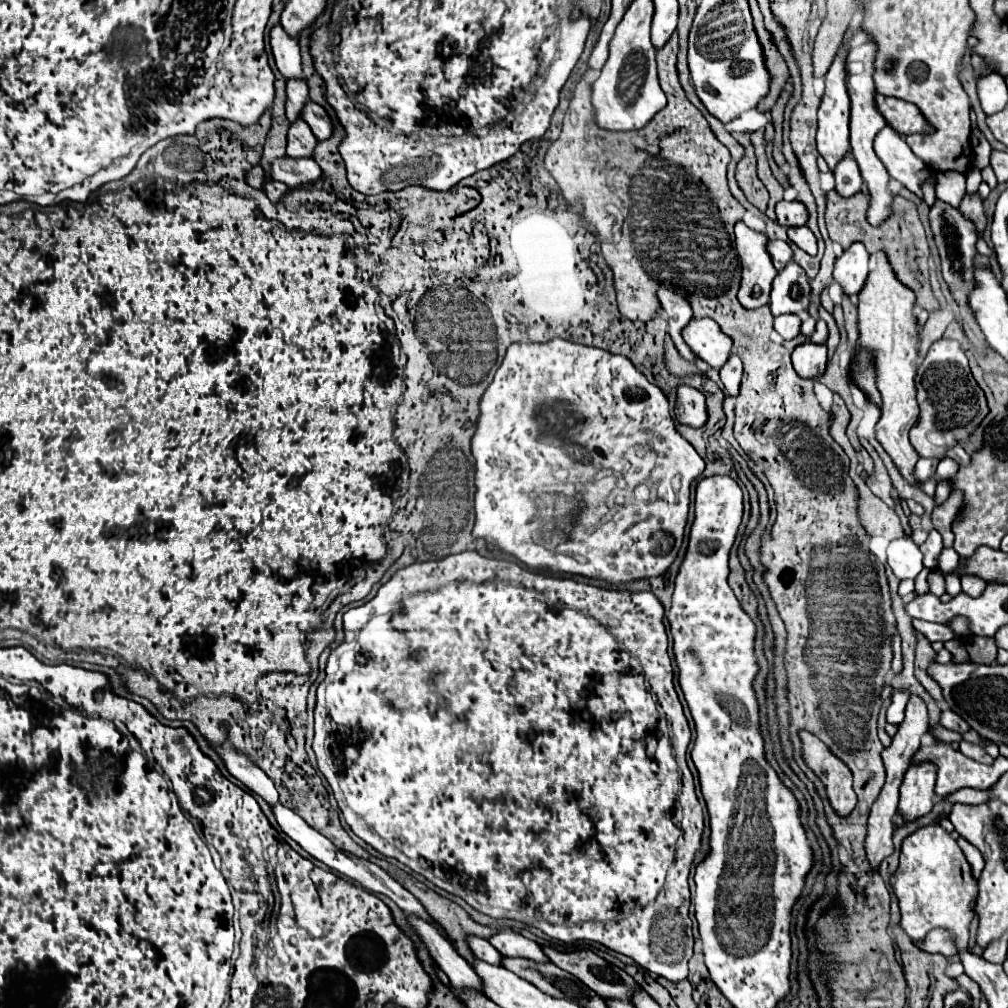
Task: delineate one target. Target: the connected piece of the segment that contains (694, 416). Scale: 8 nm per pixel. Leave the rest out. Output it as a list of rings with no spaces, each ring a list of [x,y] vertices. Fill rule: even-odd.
[[[678,386],[678,404],[676,404],[674,416],[678,418],[680,424],[702,428],[708,420],[708,408],[706,408],[704,394],[690,386]]]

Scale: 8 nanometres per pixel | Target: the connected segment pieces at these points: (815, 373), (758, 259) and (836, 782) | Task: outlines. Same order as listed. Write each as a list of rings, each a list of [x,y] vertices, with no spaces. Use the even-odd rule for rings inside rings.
[[[804,342],[792,352],[792,364],[802,378],[820,378],[826,372],[826,346]]]
[[[736,222],[736,252],[742,262],[742,282],[738,300],[746,308],[760,308],[770,300],[770,286],[778,270],[768,254],[768,236],[764,232],[748,228],[744,222]]]
[[[800,732],[804,744],[804,758],[808,766],[822,778],[826,784],[826,792],[830,798],[832,808],[838,814],[850,814],[856,806],[856,794],[852,790],[852,772],[840,758],[836,758],[830,748],[814,738],[810,732]]]

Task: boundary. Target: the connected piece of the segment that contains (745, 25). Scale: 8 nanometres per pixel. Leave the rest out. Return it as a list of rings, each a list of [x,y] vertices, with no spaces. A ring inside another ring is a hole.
[[[742,22],[742,34],[734,34],[728,38],[726,34],[720,36],[714,34],[714,30],[704,30],[704,40],[696,42],[694,48],[690,74],[698,98],[720,122],[730,122],[742,112],[756,108],[758,102],[766,98],[772,84],[772,74],[766,68],[764,60],[764,48],[758,42],[752,22]]]

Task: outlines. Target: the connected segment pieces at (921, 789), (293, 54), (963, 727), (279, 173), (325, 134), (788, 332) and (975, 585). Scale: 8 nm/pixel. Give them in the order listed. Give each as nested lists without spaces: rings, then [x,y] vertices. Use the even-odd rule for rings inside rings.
[[[914,762],[910,764],[904,782],[900,786],[900,814],[904,820],[914,820],[922,814],[928,814],[934,806],[934,782],[936,766],[932,762]]]
[[[280,26],[272,28],[270,32],[270,46],[272,54],[276,58],[276,66],[280,74],[288,78],[298,78],[304,80],[304,70],[302,70],[302,56],[300,56],[300,46],[294,38],[290,38]]]
[[[950,708],[942,712],[942,720],[940,720],[940,722],[942,722],[944,728],[954,730],[954,732],[960,732],[960,734],[964,734],[964,732],[970,730],[970,726],[966,724],[966,720],[962,720],[962,718],[960,718],[958,714],[954,714]]]
[[[280,158],[272,164],[270,176],[278,182],[284,182],[288,188],[298,188],[304,184],[314,184],[322,178],[322,168],[314,158]]]
[[[308,102],[306,110],[302,114],[302,120],[308,122],[308,126],[312,128],[314,136],[318,140],[328,140],[332,136],[332,132],[334,132],[334,126],[332,126],[332,120],[330,120],[328,112],[316,102]]]
[[[784,314],[774,318],[774,330],[784,338],[784,340],[792,340],[800,334],[800,318],[796,314]]]
[[[964,574],[962,576],[962,590],[970,596],[976,596],[982,592],[982,586],[984,586],[984,580],[974,576],[974,574]]]

